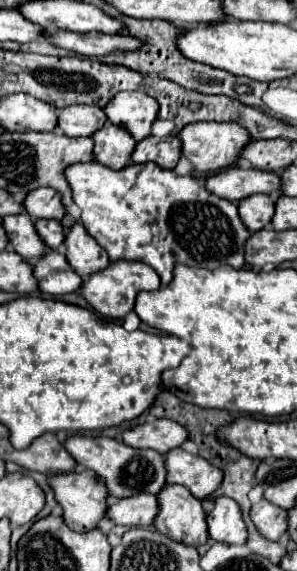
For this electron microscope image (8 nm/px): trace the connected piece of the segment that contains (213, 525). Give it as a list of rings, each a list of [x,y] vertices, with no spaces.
[[[216,497],[212,511],[206,515],[206,523],[208,523],[208,535],[214,541],[244,545],[246,525],[242,521],[240,507],[236,501],[228,497]]]

